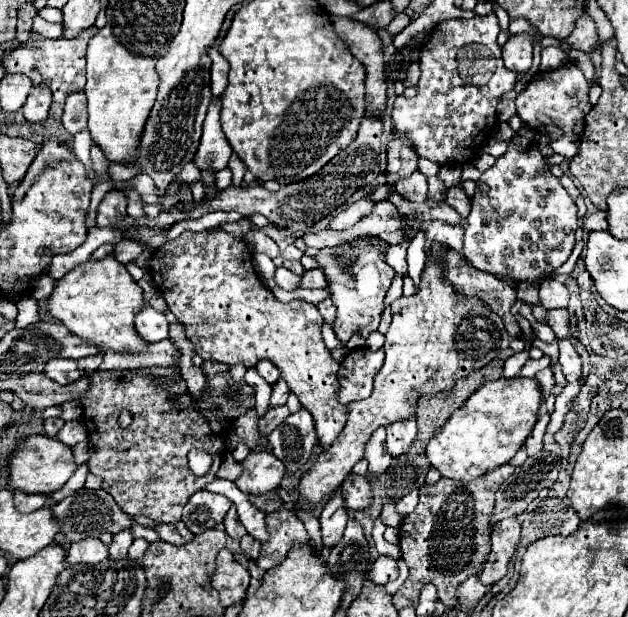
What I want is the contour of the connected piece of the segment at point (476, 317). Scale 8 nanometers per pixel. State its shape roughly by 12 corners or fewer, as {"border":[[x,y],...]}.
{"border":[[433,242],[419,290],[391,304],[367,400],[301,477],[315,506],[339,490],[407,396],[447,392],[509,346],[501,316],[461,296]]}

